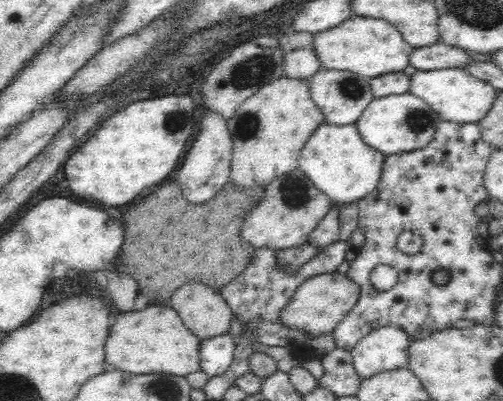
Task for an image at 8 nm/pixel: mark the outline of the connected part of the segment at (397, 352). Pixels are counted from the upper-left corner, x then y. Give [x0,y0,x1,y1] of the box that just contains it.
[350,326,410,381]

